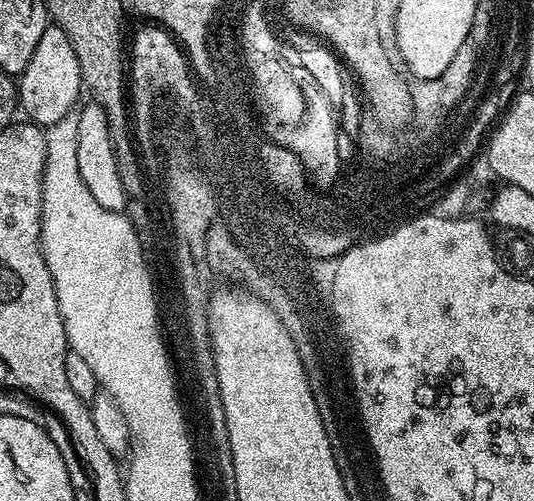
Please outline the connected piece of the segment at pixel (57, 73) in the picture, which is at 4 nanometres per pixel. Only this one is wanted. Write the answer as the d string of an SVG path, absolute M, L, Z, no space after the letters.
M54 23L48 24L46 31L41 35L37 42L37 51L33 51L33 59L29 59L29 67L19 74L17 84L19 86L19 109L24 113L26 120L40 126L46 127L52 125L55 121L60 121L66 113L72 112L76 108L75 100L81 93L81 71L75 56L73 47L65 31Z

